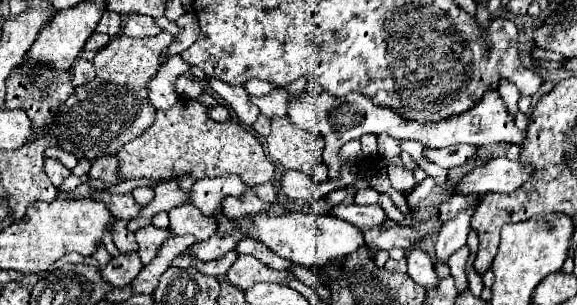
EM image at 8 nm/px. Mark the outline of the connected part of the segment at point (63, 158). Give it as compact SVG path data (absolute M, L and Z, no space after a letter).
M52 147L46 149L45 158L48 157L60 160L69 170L73 169L78 163L74 154Z

